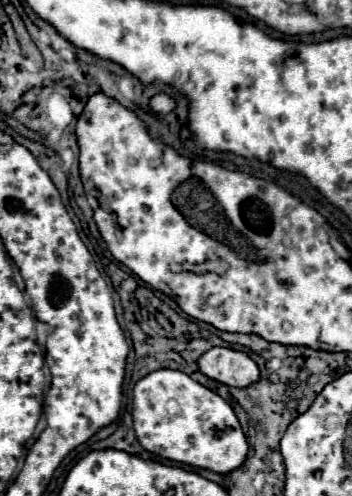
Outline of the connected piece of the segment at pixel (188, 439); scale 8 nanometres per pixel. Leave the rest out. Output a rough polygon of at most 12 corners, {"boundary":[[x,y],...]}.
{"boundary":[[178,370],[134,386],[140,446],[230,474],[248,454],[232,406]]}

